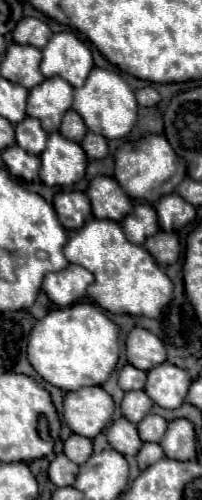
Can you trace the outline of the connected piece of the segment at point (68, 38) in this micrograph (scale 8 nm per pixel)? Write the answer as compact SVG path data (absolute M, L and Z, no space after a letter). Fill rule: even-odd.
M72 32L54 34L42 50L40 72L44 78L60 76L74 88L80 88L92 70L94 60L88 46Z

